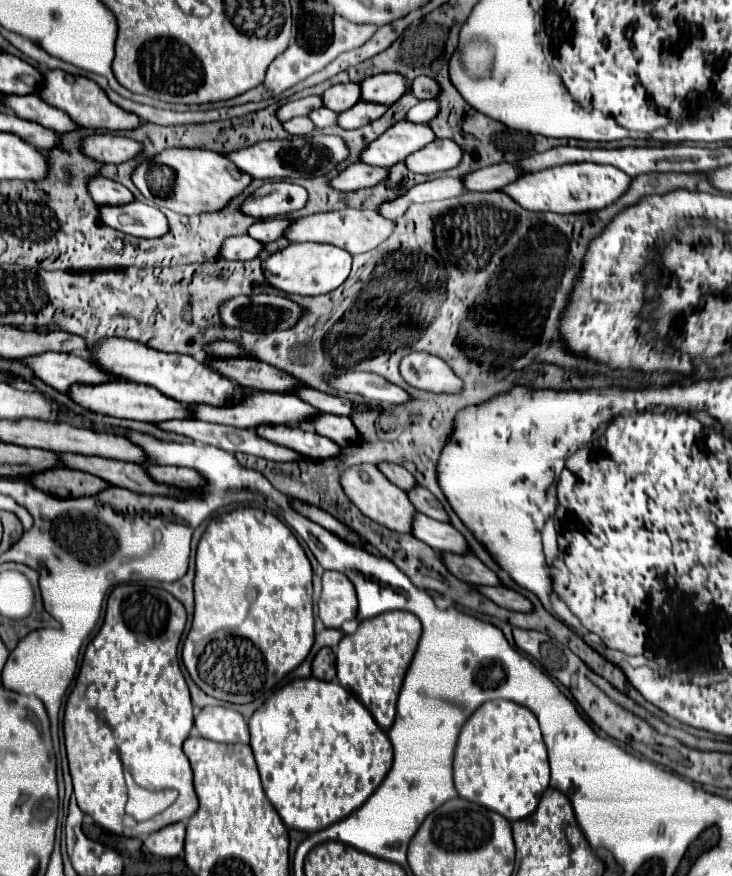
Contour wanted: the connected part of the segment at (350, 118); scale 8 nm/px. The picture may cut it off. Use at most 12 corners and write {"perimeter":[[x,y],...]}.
{"perimeter":[[360,100],[338,114],[338,126],[356,130],[378,120],[388,106]]}

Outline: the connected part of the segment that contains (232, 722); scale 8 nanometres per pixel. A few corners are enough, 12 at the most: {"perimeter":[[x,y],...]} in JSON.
{"perimeter":[[206,706],[194,718],[200,736],[248,744],[244,716]]}

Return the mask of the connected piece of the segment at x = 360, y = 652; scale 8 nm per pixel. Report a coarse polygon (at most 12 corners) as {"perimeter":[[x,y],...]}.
{"perimeter":[[394,610],[336,648],[338,682],[382,730],[422,624]]}

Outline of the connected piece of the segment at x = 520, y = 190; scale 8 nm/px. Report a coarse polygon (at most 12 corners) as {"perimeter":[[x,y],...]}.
{"perimeter":[[580,162],[524,174],[502,192],[524,210],[596,212],[632,176]]}

